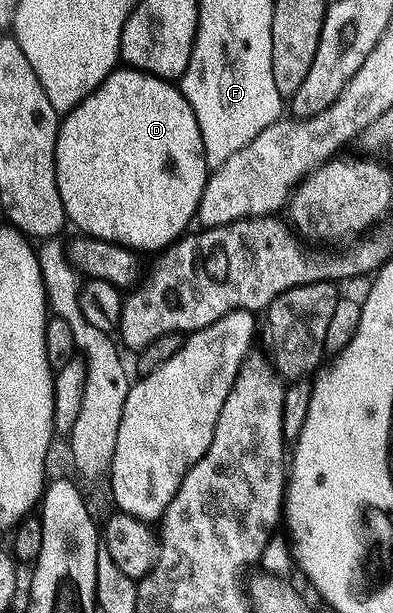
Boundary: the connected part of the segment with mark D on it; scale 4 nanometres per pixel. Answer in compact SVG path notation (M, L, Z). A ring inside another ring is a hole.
M131 68L113 70L106 76L106 80L102 80L102 84L98 84L98 88L91 90L79 104L63 115L60 131L56 137L56 183L58 192L62 196L65 219L71 225L73 222L80 229L77 231L81 235L116 242L119 246L126 246L129 250L137 252L163 251L191 227L188 225L196 218L196 209L202 200L202 192L209 173L210 168L206 164L206 156L202 148L202 132L198 132L198 120L194 120L194 112L185 100L179 85L173 84L166 78L155 78L153 74L147 74L141 70Z

